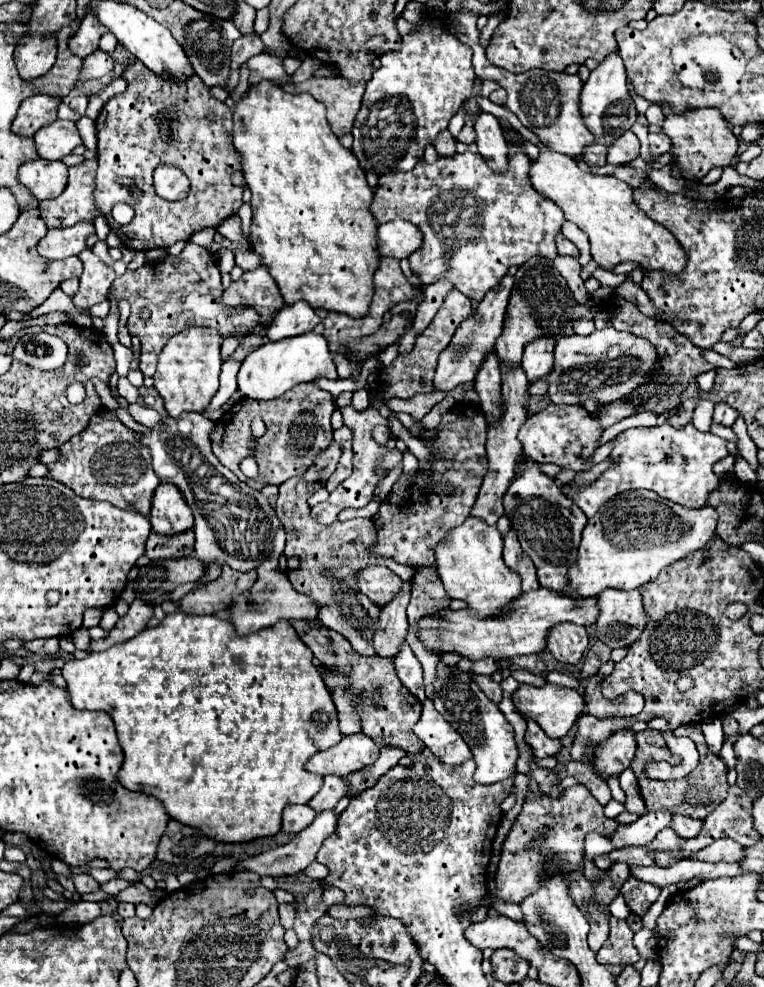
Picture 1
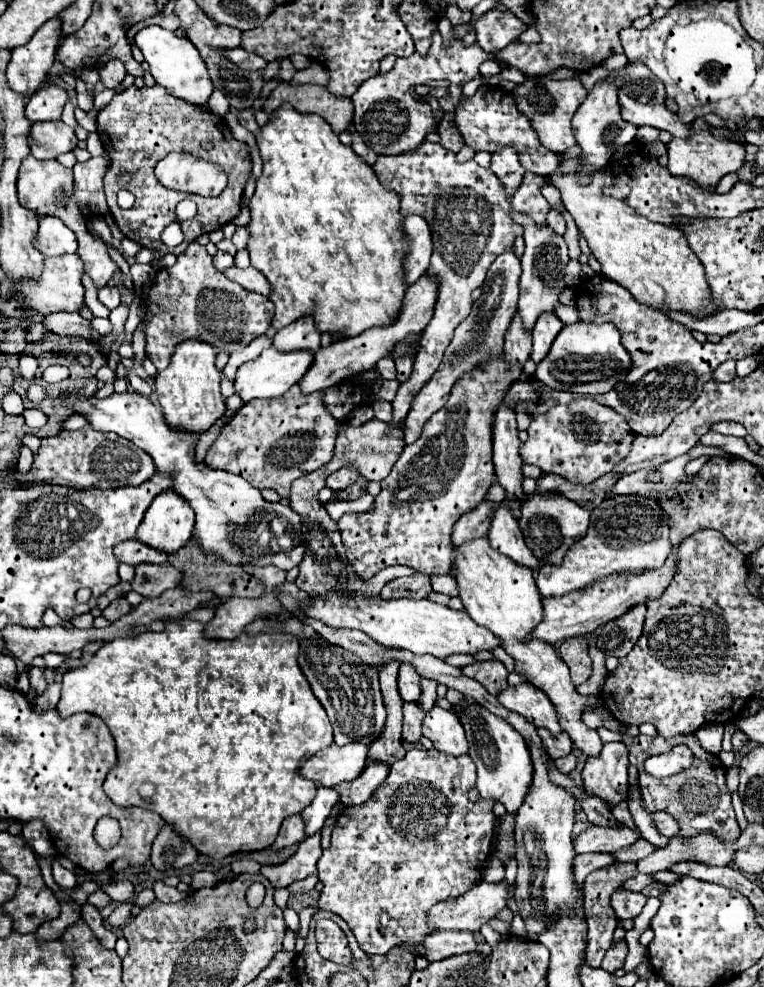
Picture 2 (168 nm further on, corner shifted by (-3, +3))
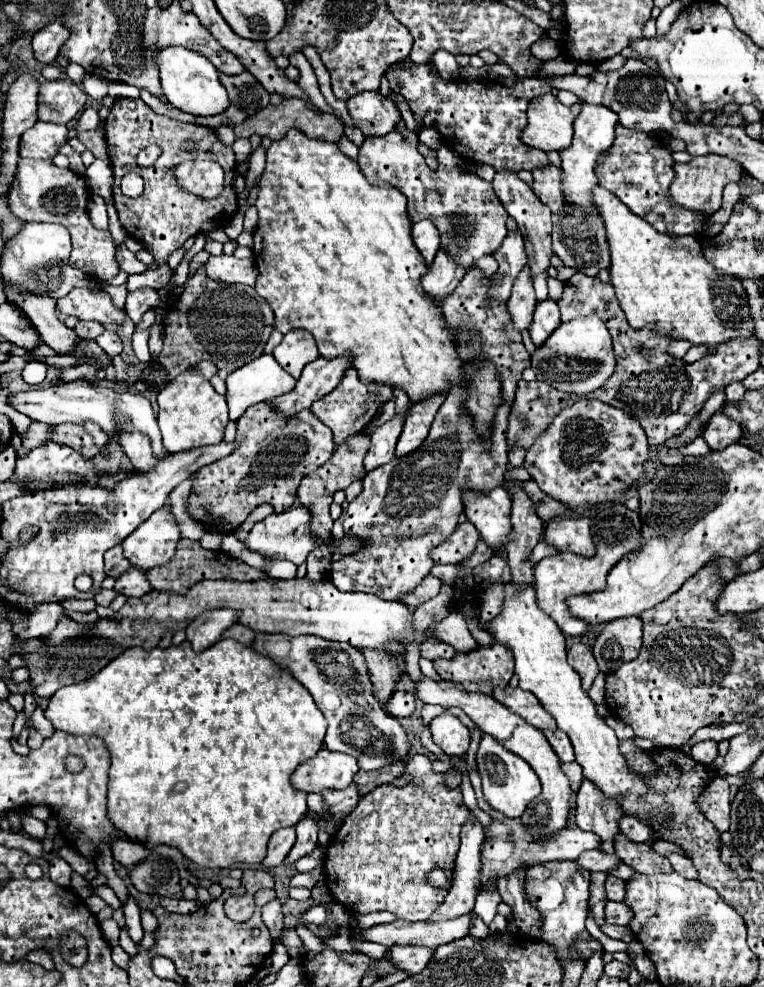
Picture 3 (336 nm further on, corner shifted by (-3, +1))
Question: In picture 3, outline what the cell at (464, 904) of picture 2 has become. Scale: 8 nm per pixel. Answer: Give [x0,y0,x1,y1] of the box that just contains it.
[350,913,472,947]

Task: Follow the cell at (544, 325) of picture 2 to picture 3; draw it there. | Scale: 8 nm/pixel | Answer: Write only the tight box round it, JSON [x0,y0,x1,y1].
[530,299,560,347]

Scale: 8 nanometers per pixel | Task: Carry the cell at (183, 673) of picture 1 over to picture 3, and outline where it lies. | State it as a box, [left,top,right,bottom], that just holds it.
[44,639,328,869]

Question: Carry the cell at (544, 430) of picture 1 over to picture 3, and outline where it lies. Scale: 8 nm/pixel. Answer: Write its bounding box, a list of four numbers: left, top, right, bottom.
[524,399,650,515]

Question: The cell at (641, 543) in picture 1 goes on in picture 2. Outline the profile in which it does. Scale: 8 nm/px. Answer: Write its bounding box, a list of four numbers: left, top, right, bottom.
[536,495,672,597]

